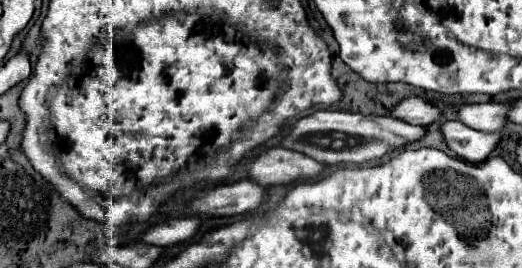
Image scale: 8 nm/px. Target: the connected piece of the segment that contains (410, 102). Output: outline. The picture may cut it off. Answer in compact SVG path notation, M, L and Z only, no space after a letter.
M408 97L400 103L396 103L396 107L390 109L388 117L402 119L410 125L430 125L440 119L440 111L432 103L428 103L420 97Z

